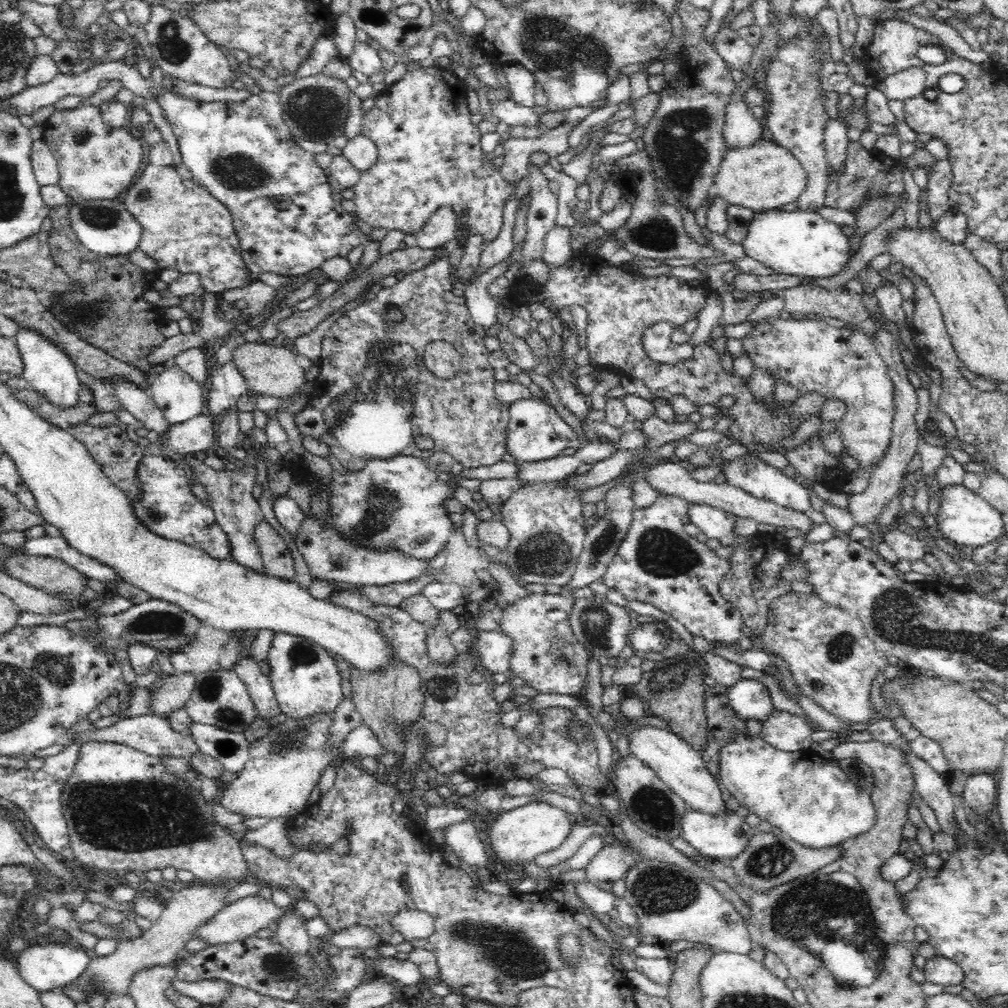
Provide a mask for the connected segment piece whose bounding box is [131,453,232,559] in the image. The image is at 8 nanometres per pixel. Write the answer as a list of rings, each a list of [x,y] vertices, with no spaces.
[[[146,453],[137,464],[137,479],[142,487],[142,494],[131,500],[132,510],[150,532],[204,550],[211,558],[230,557],[230,541],[217,525],[213,508],[191,493],[188,476],[179,463],[166,459],[166,456]]]

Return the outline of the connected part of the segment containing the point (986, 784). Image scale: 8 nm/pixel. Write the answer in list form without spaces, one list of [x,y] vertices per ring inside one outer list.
[[[986,773],[968,776],[964,791],[964,806],[968,813],[984,812],[986,815],[994,808],[997,798],[997,777]]]

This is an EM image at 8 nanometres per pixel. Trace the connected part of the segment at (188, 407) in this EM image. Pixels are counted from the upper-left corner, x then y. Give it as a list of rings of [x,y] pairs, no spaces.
[[[176,365],[166,366],[153,382],[148,382],[146,391],[171,425],[200,415],[204,408],[202,385]]]

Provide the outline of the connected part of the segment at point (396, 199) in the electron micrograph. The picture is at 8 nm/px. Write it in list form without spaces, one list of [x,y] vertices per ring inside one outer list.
[[[434,64],[433,66],[428,66],[425,69],[406,71],[406,75],[398,82],[391,84],[386,89],[384,89],[376,100],[375,107],[366,112],[363,120],[363,127],[361,134],[368,136],[378,148],[379,158],[378,161],[371,166],[368,171],[361,173],[359,181],[356,186],[353,186],[354,198],[353,201],[357,207],[357,216],[364,221],[366,224],[370,225],[372,229],[384,228],[386,231],[399,230],[405,234],[415,234],[426,222],[428,218],[438,210],[438,208],[452,208],[457,214],[457,219],[465,217],[468,221],[468,232],[469,235],[479,233],[480,236],[484,237],[486,243],[493,241],[497,236],[503,226],[503,210],[504,206],[512,192],[514,192],[514,187],[518,182],[508,182],[503,178],[500,169],[495,169],[493,161],[486,160],[484,158],[484,152],[481,146],[482,134],[479,132],[479,126],[475,126],[470,121],[470,110],[467,104],[467,92],[468,89],[464,84],[463,80],[460,80],[454,72],[448,69],[443,69],[442,67]]]

